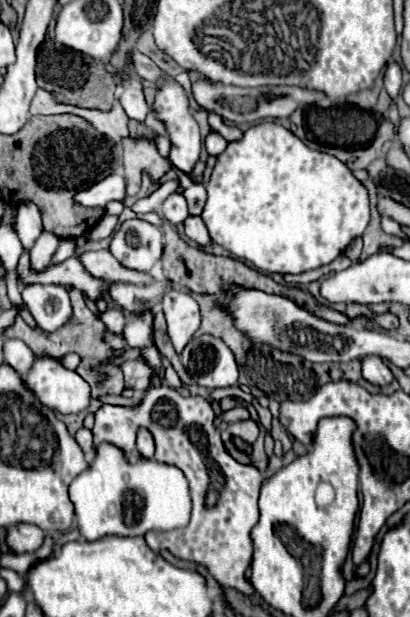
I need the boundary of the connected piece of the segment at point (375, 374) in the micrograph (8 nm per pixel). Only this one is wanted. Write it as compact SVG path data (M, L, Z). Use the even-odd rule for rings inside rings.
M374 355L362 359L362 375L372 385L380 385L380 387L390 385L394 381L390 367L380 357L374 357Z

